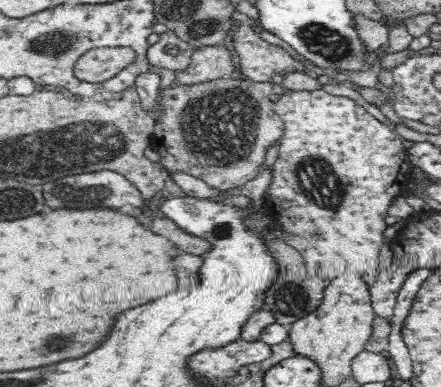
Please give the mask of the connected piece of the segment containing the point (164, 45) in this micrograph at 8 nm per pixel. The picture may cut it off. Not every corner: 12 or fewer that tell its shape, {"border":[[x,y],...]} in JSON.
{"border":[[174,32],[160,35],[145,60],[166,69],[184,69],[191,47]]}

